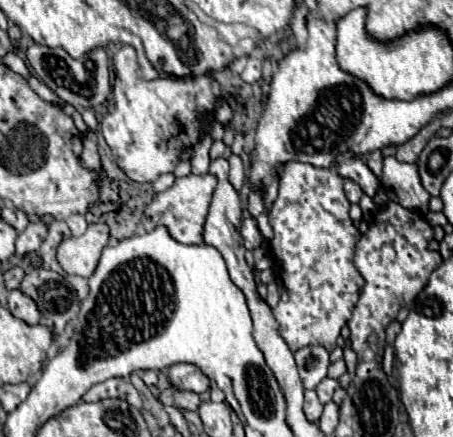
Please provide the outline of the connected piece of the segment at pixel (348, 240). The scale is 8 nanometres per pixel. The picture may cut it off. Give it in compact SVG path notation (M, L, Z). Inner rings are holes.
M299 161L287 163L279 179L279 197L269 211L269 223L275 231L271 253L283 263L279 269L279 279L287 291L281 293L281 301L273 309L273 315L279 323L279 335L285 339L291 351L305 345L323 345L325 349L333 351L339 331L351 319L353 305L359 299L359 289L363 287L363 277L353 263L355 245L361 233L349 217L351 203L345 197L343 185L345 179L335 169L315 169L313 165Z

